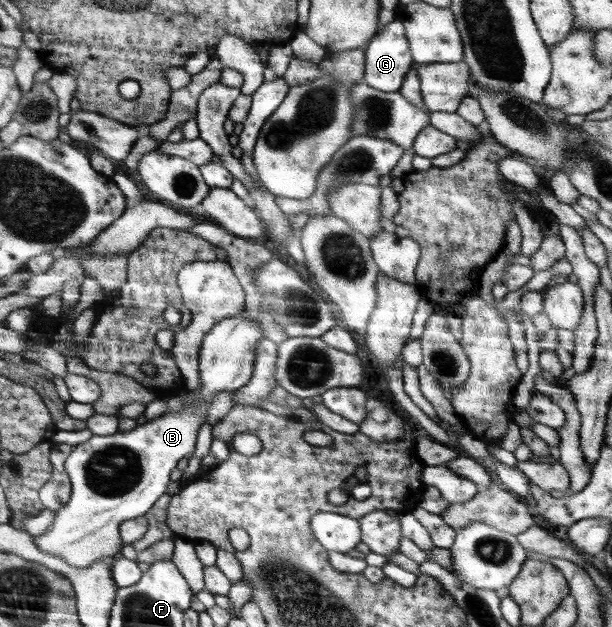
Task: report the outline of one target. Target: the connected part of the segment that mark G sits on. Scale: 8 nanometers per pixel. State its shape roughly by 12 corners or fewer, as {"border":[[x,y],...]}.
{"border":[[397,17],[365,49],[363,81],[399,92],[414,66]]}

